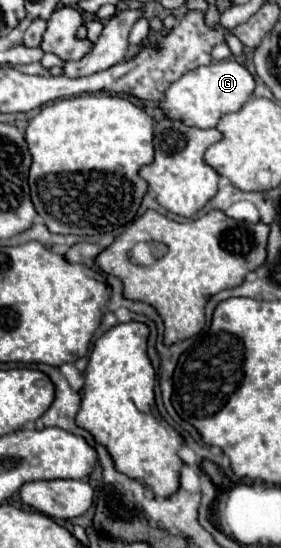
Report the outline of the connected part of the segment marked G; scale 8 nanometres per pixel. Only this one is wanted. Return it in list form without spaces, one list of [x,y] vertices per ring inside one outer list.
[[[236,60],[212,62],[208,66],[200,66],[192,72],[186,72],[180,80],[176,80],[164,94],[160,108],[166,112],[168,118],[178,118],[184,124],[192,124],[196,128],[212,128],[224,114],[242,110],[242,106],[250,100],[254,88],[256,80],[244,64]]]

